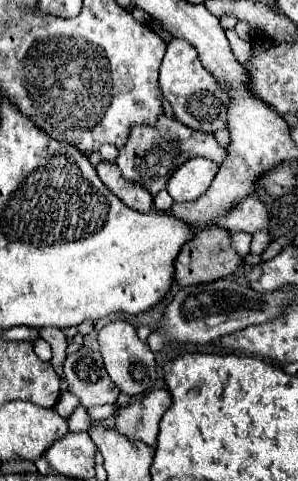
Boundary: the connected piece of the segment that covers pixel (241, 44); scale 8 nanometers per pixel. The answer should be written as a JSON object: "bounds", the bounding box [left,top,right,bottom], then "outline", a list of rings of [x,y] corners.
{"bounds":[226,29,250,63],"outline":[[[226,29],[226,37],[230,41],[230,47],[232,47],[232,53],[234,57],[244,63],[248,57],[250,57],[250,43],[248,41],[242,41],[234,29]]]}

